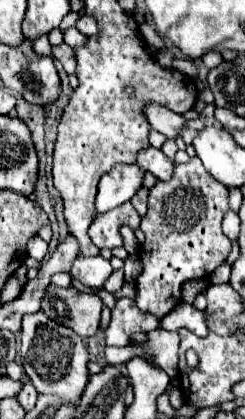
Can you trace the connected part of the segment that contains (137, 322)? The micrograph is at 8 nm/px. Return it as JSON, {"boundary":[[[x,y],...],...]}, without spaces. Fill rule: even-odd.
{"boundary":[[[120,298],[112,310],[110,326],[106,328],[106,344],[128,346],[130,334],[150,332],[156,328],[160,328],[160,318],[136,308],[136,302],[132,298]]]}

